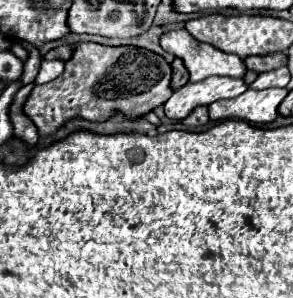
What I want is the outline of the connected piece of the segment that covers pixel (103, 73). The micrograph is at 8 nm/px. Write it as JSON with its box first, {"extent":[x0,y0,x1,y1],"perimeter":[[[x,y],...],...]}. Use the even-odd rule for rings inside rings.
{"extent":[24,42,172,136],"perimeter":[[[80,42],[66,62],[62,76],[48,84],[34,86],[24,104],[24,112],[38,126],[40,136],[52,134],[68,118],[86,118],[92,122],[106,120],[114,110],[132,118],[142,116],[172,96],[172,66],[156,52],[136,46],[104,46],[96,42]]]}

